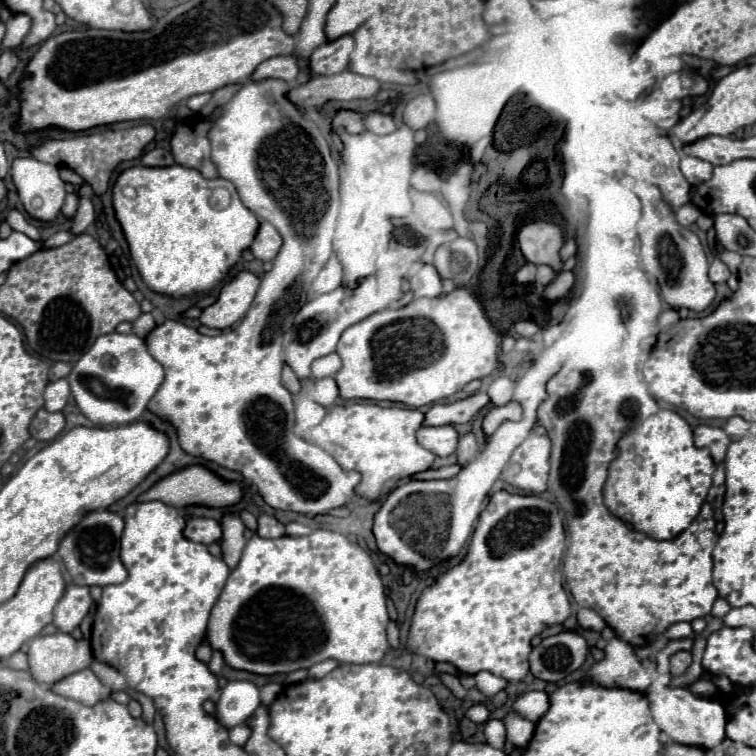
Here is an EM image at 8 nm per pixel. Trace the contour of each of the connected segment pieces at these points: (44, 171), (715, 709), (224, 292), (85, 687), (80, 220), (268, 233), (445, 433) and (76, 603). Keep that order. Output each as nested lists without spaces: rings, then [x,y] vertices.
[[[15,158],[11,164],[11,178],[17,186],[19,198],[25,206],[25,210],[39,220],[53,220],[65,200],[65,182],[59,178],[59,168],[47,162],[39,162],[35,158]]]
[[[663,688],[651,696],[651,714],[661,730],[675,742],[685,746],[701,746],[705,750],[715,748],[725,738],[727,712],[721,702],[695,696],[687,688]]]
[[[239,272],[231,282],[221,288],[213,306],[201,314],[201,324],[209,328],[229,328],[245,316],[259,288],[259,278],[251,272]]]
[[[89,668],[83,672],[75,672],[71,676],[65,676],[63,680],[59,680],[59,684],[53,684],[51,690],[63,698],[77,700],[87,706],[93,706],[109,698],[109,688],[105,688]]]
[[[85,184],[85,188],[81,190],[81,202],[79,202],[79,210],[73,218],[73,224],[71,224],[71,234],[83,234],[85,228],[93,222],[93,204],[91,204],[91,198],[93,198],[93,190],[89,184]]]
[[[261,222],[259,232],[251,244],[251,252],[261,262],[269,262],[277,256],[281,244],[283,244],[283,238],[279,236],[279,232],[269,222]]]
[[[423,426],[417,432],[417,440],[423,448],[431,450],[439,458],[447,458],[455,452],[459,434],[453,426]]]
[[[67,584],[65,594],[53,612],[53,626],[61,632],[73,632],[89,612],[91,602],[87,586]]]

